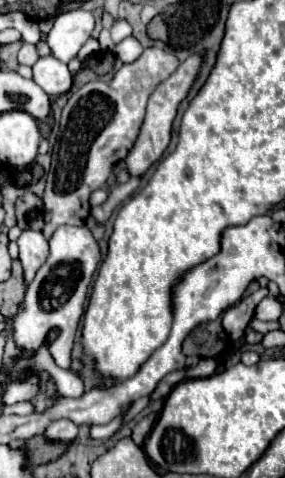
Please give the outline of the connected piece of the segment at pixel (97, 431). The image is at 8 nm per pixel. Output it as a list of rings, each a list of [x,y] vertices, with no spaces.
[[[120,415],[120,417],[116,417],[112,423],[108,423],[108,425],[92,425],[90,427],[90,437],[92,439],[110,439],[118,429],[120,429],[120,425],[122,425],[122,417],[124,415]]]

